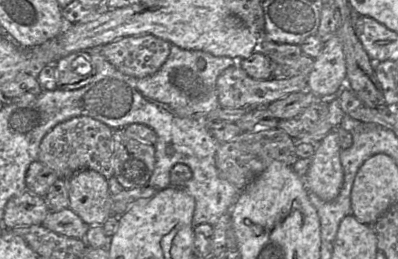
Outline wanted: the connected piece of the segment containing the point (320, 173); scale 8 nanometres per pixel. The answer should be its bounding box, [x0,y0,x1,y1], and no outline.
[303,130,343,201]

